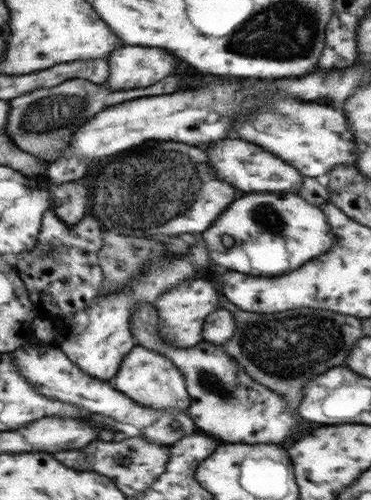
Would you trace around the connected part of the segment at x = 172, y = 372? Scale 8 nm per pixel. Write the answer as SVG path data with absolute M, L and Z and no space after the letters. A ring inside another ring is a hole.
M139 344L124 359L123 366L114 379L116 379L114 381L116 387L120 387L120 392L124 391L128 397L135 399L138 403L160 409L160 411L189 409L193 401L188 393L187 379L183 371L180 371L180 368L167 356Z

